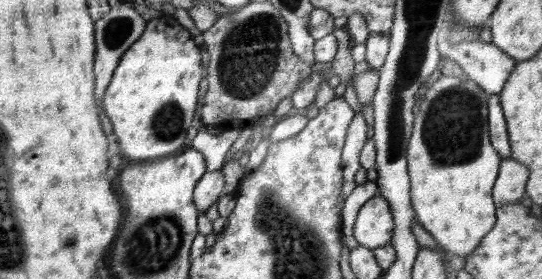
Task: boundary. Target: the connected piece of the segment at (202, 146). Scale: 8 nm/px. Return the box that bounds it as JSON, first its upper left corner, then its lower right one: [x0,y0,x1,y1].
[191,123,242,172]

